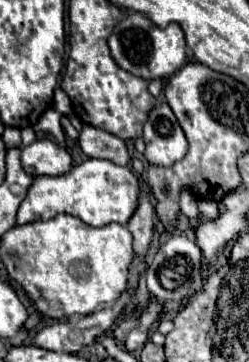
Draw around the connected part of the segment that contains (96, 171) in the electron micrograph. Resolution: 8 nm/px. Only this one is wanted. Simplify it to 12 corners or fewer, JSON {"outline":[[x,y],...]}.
{"outline":[[87,159],[35,177],[17,225],[75,215],[127,225],[139,205],[131,167]]}

